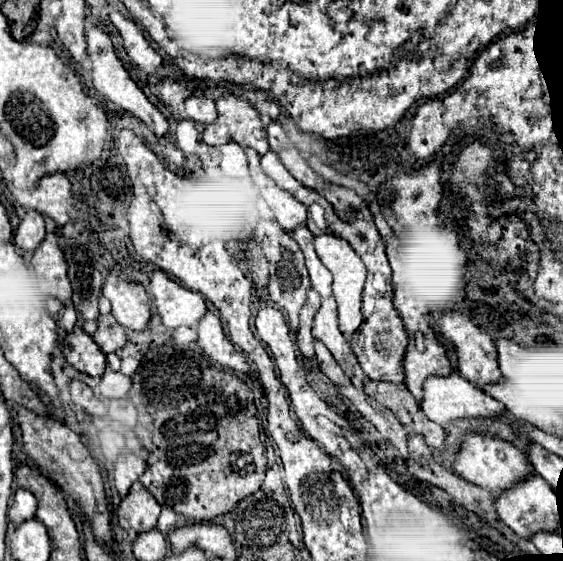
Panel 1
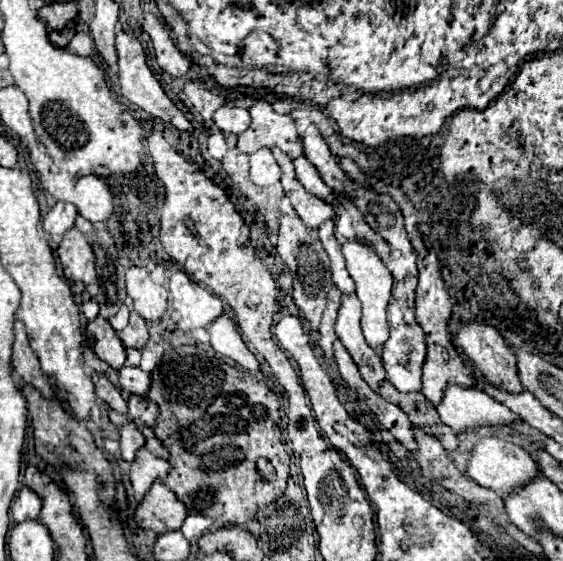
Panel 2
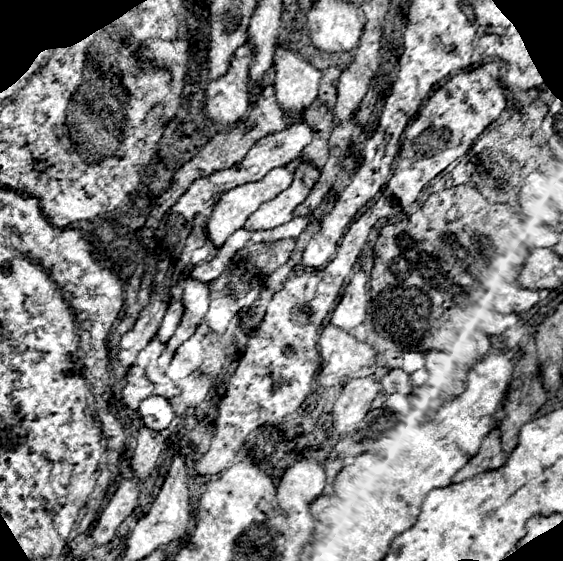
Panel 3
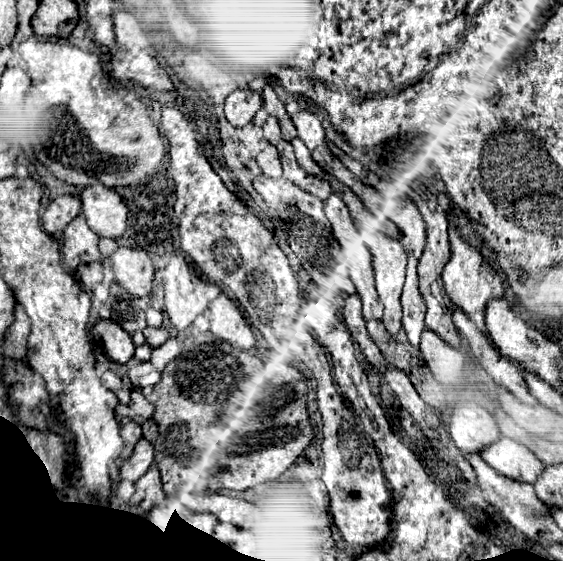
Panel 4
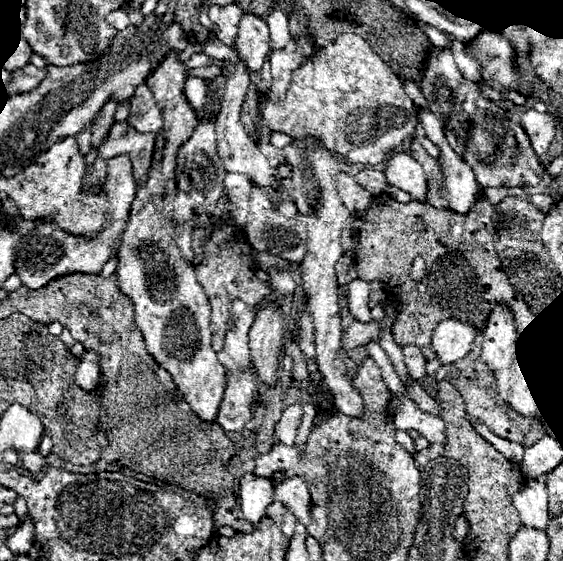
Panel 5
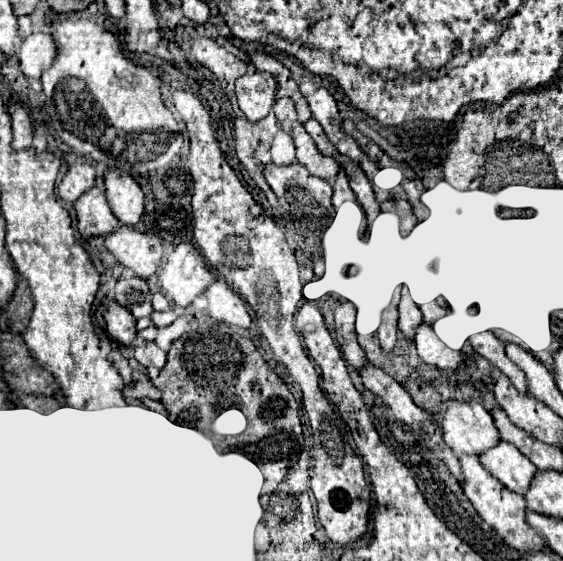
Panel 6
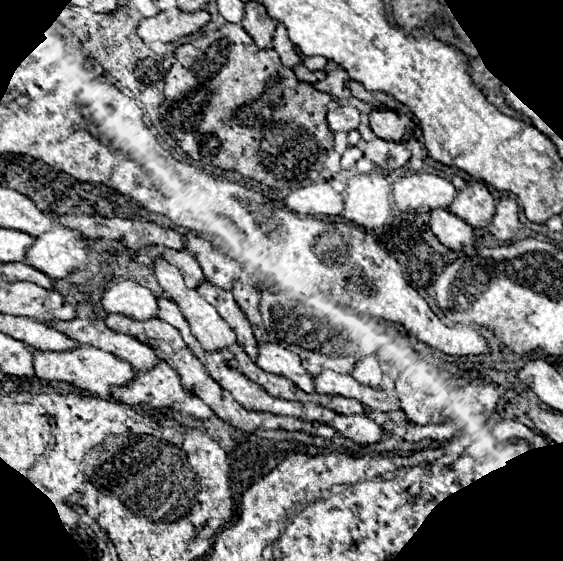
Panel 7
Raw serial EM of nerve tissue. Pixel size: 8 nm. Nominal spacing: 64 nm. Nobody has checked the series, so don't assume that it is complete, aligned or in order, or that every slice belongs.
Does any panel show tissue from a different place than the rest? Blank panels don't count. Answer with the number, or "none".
5

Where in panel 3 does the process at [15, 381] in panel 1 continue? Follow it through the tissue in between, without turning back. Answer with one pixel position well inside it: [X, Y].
[491, 455]

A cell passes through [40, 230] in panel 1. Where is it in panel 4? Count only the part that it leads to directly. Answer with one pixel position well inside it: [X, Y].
[62, 211]

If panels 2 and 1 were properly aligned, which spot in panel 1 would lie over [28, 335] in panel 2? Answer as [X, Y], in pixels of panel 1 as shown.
[4, 351]

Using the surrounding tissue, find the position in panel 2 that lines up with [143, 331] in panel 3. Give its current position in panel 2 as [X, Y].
[314, 145]

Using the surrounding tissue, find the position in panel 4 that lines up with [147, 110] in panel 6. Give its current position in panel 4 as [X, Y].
[132, 129]

